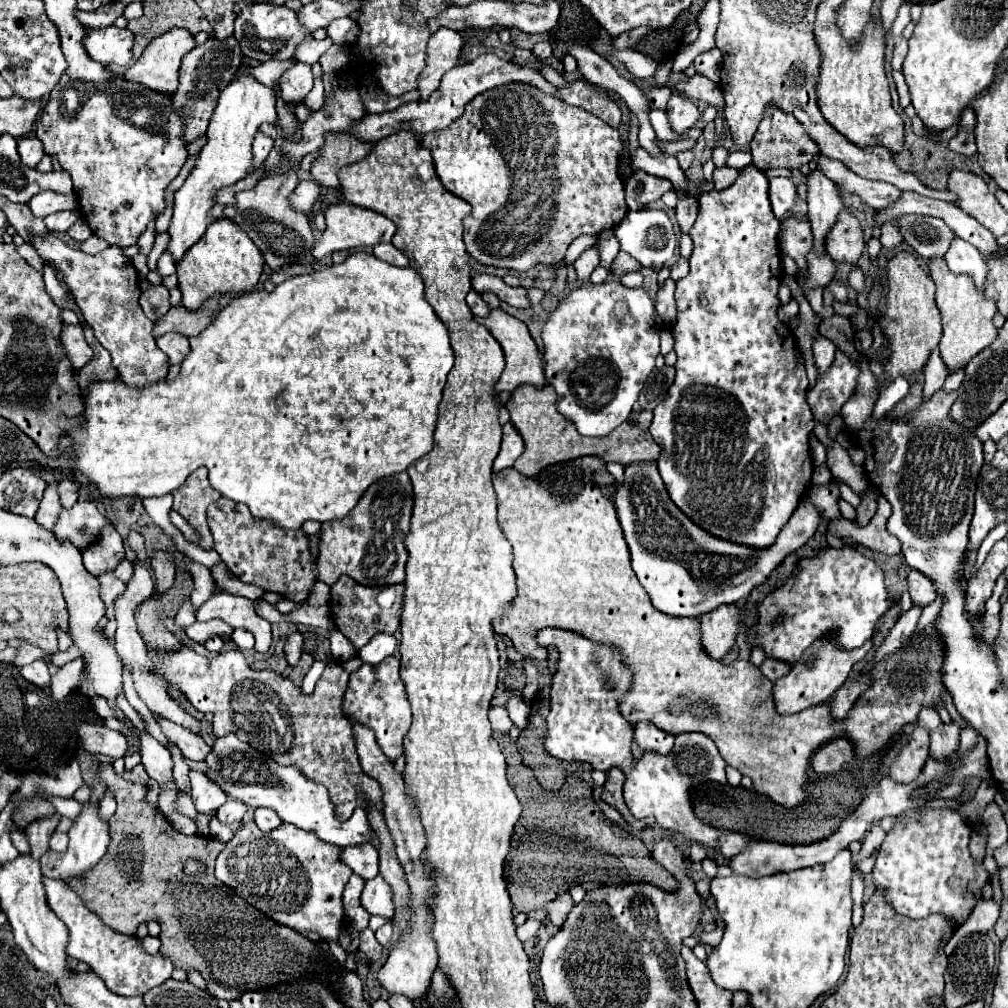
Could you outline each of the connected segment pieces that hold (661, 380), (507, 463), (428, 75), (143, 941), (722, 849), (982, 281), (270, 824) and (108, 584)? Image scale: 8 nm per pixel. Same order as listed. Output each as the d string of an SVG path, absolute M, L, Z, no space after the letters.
M664 366L660 370L654 368L638 398L638 404L642 406L642 410L654 410L668 396L668 388L672 386L672 382L674 382L672 366Z
M512 422L504 424L504 436L502 436L502 448L500 448L500 454L498 458L494 460L494 470L504 470L504 468L510 468L516 458L520 458L524 452L524 442L520 438L520 432L514 428Z
M440 28L430 36L426 46L426 68L418 76L420 98L430 98L430 94L440 86L442 76L456 66L456 54L460 54L464 42L460 32Z
M132 936L134 940L138 940L140 942L140 946L148 952L148 954L156 954L158 952L158 948L160 948L160 940L158 938L152 938L152 936L144 936L144 938L140 938L140 936Z
M722 832L720 836L720 842L716 846L716 852L720 856L726 856L726 858L732 858L734 854L738 854L746 844L748 844L750 838L744 838L744 834L728 834L728 832Z
M956 236L950 250L946 252L944 260L954 274L968 274L974 280L974 286L980 292L984 292L990 270L988 270L988 262L984 260L984 256L972 244L968 244Z
M256 808L256 812L254 812L254 822L256 822L256 826L260 828L260 830L274 830L276 826L280 826L282 824L282 820L276 816L276 812L274 810L270 810L270 808Z
M104 574L104 578L98 580L100 580L100 598L104 600L106 617L108 620L114 620L114 602L116 598L120 598L120 594L124 594L126 584L118 580L114 574Z

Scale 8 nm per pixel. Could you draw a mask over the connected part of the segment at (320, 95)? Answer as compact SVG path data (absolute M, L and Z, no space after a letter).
M318 76L314 82L314 90L308 94L304 104L310 110L318 110L318 108L322 108L322 102L324 102L324 84L322 84L322 76Z

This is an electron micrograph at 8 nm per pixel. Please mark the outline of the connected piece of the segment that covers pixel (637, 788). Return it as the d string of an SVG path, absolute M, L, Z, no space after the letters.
M684 732L676 736L674 748L666 756L646 754L650 760L638 760L634 770L624 782L624 802L636 818L652 816L664 830L682 834L688 842L698 842L706 848L714 848L718 842L718 830L702 822L694 814L692 788L706 782L726 782L726 762L720 756L712 738L700 732Z

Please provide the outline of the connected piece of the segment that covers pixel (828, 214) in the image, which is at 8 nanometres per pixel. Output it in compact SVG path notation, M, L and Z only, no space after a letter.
M814 168L806 176L808 186L808 222L812 226L816 254L826 254L826 234L838 220L838 214L846 208L840 198L840 188L824 176L820 168Z

